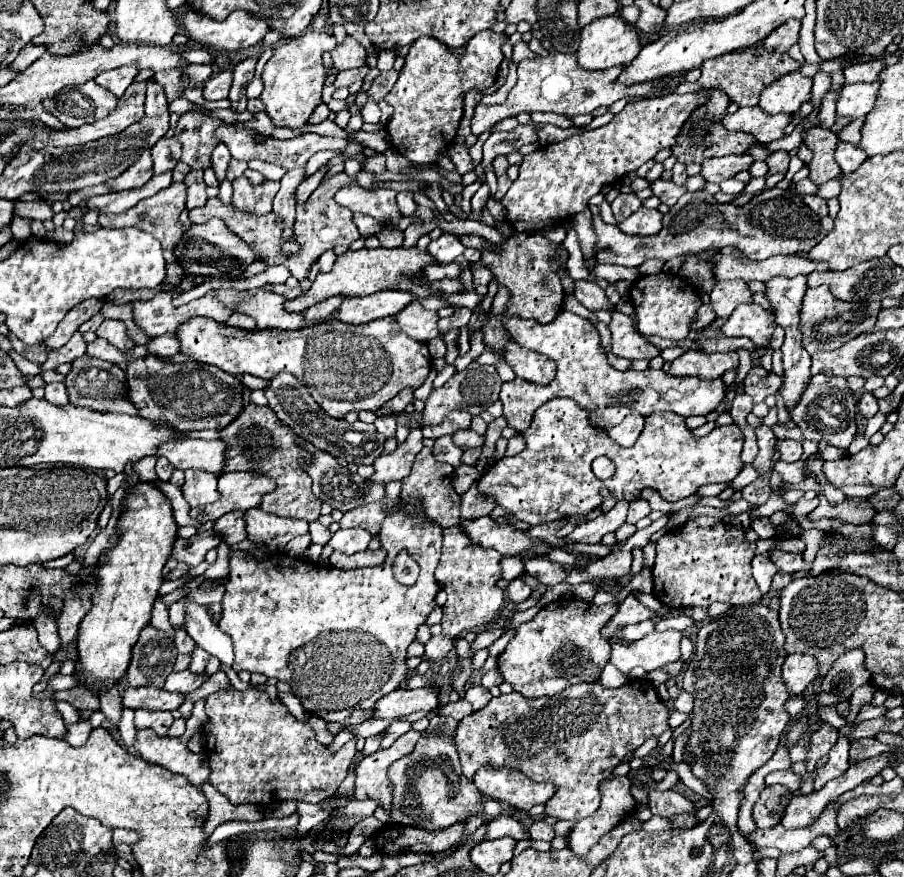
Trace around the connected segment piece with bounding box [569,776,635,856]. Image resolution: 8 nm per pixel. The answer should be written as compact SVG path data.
M613 776L601 784L601 806L595 814L575 824L569 834L569 848L583 856L595 842L609 830L613 830L623 818L635 812L635 800L631 796L631 782L627 776Z

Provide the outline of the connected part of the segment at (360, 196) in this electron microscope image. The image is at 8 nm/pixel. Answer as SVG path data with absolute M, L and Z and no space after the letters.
M351 182L351 186L347 186L335 194L335 200L341 206L347 206L349 210L363 212L383 224L403 218L397 212L393 190L371 190L369 192L369 190L361 188L357 182Z

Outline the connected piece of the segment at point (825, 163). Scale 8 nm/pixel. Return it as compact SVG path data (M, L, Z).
M813 128L813 130L805 132L805 144L813 152L809 178L817 186L821 186L823 182L827 182L827 180L835 178L837 174L841 174L841 168L833 158L837 142L839 142L839 138L827 128Z

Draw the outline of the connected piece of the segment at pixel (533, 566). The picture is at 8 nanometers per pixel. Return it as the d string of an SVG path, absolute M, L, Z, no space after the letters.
M541 556L525 558L523 564L525 564L527 574L535 576L539 582L543 582L547 586L555 586L567 578L567 572L563 570L563 566L551 562L549 558L541 558Z

